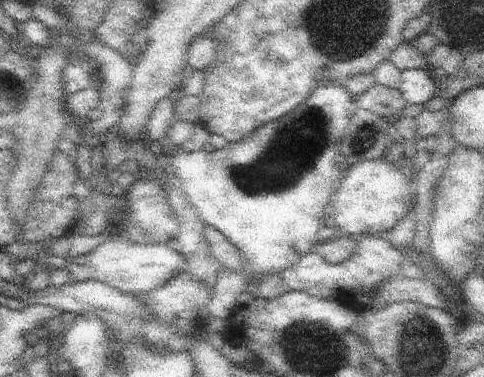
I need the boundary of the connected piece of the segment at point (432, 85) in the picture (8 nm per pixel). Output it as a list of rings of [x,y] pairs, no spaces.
[[[408,69],[402,73],[398,89],[411,104],[426,104],[442,91],[443,84],[437,84],[428,69]]]

